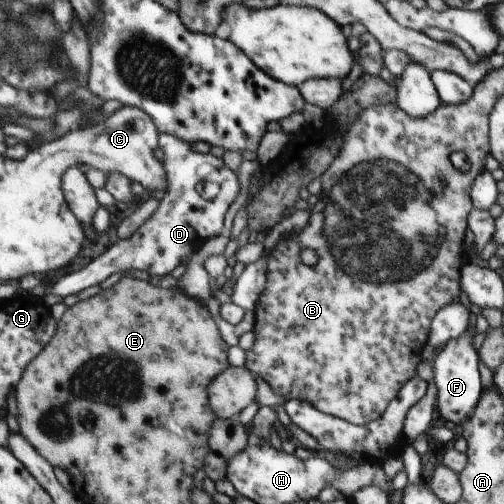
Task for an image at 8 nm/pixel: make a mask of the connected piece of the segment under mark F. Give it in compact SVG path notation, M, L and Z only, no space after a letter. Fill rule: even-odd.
M466 333L449 339L433 361L432 380L436 386L434 404L439 416L449 422L463 422L472 413L479 394L482 394L477 374L477 351L471 346L471 339Z

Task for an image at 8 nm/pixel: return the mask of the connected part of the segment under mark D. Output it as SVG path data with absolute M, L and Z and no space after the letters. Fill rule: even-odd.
M158 133L158 145L163 148L164 153L161 162L166 172L166 190L162 199L158 202L157 208L141 224L139 230L133 232L127 238L117 239L109 248L96 258L93 258L87 265L75 268L73 272L59 277L52 285L50 291L45 288L45 294L50 293L55 296L76 294L88 286L97 286L107 276L111 276L113 272L142 271L143 273L146 272L149 277L153 274L155 276L167 276L175 266L187 262L188 258L205 239L217 236L223 230L223 214L225 214L229 204L235 200L239 192L239 179L236 173L227 169L221 158L214 157L209 153L196 153L189 143L179 140L170 134ZM195 184L218 184L215 198L203 200L199 196L199 192L195 190Z

